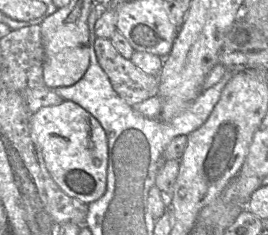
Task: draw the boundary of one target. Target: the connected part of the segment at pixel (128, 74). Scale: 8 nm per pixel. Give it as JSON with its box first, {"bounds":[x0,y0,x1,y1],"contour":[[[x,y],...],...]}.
{"bounds":[94,38,158,106],"contour":[[[96,38],[94,51],[112,88],[129,106],[158,94],[158,76],[144,73],[125,59],[111,44],[110,39]]]}

